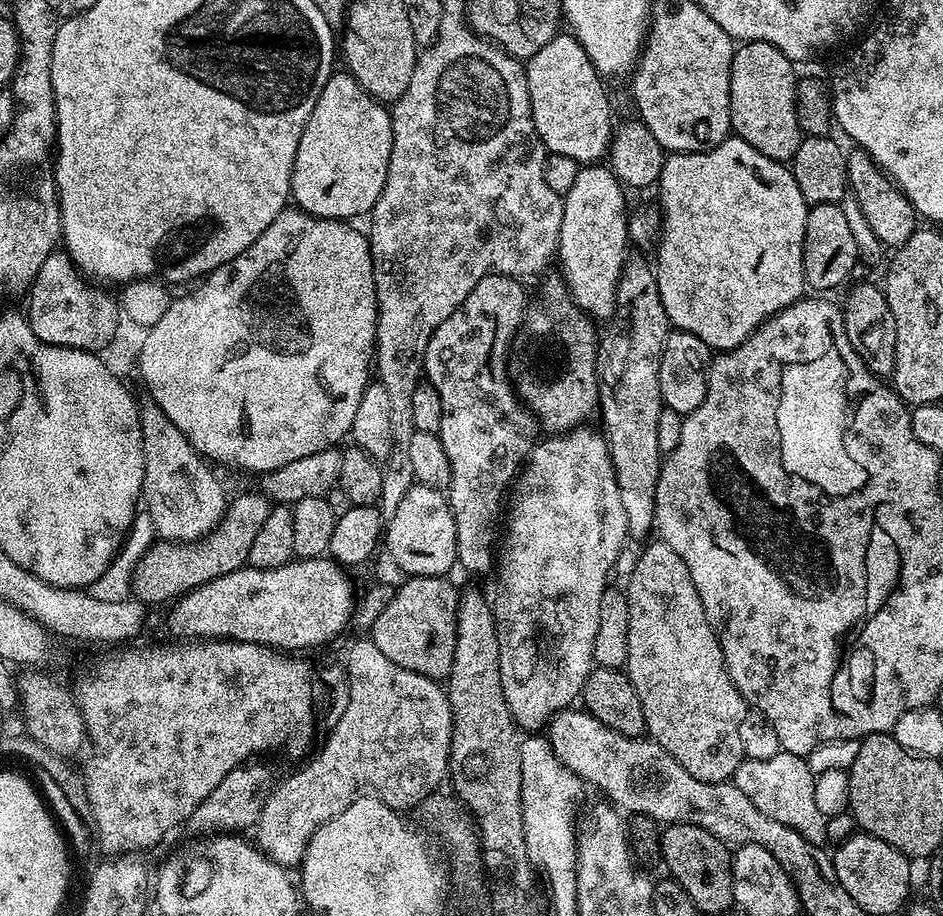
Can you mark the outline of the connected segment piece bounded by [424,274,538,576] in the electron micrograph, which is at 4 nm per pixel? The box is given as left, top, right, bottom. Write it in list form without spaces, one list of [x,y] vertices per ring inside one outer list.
[[[491,275],[487,276],[486,278],[482,278],[482,282],[478,282],[478,286],[474,286],[474,290],[470,290],[470,294],[466,298],[466,302],[462,302],[462,306],[458,306],[458,310],[454,310],[454,314],[450,314],[450,318],[446,318],[446,322],[442,322],[442,326],[438,326],[438,330],[434,330],[434,334],[430,338],[430,346],[426,346],[426,354],[424,355],[424,376],[426,377],[427,383],[432,384],[434,386],[434,390],[438,390],[438,394],[442,398],[442,426],[439,430],[439,438],[442,442],[442,447],[444,450],[446,450],[446,457],[450,460],[450,484],[448,486],[446,495],[448,498],[448,505],[450,506],[450,510],[454,514],[454,530],[456,531],[456,563],[459,565],[459,567],[462,569],[465,568],[466,571],[469,572],[472,576],[484,576],[493,571],[494,568],[494,552],[492,556],[492,543],[496,540],[496,519],[500,516],[500,503],[504,500],[504,491],[509,488],[510,485],[517,479],[518,473],[521,471],[522,465],[527,461],[527,458],[529,454],[532,453],[532,445],[537,443],[538,435],[536,436],[536,432],[538,433],[538,425],[536,422],[535,416],[532,415],[531,412],[527,411],[521,403],[521,401],[518,399],[515,391],[514,391],[514,384],[513,381],[510,379],[510,372],[508,376],[508,347],[512,344],[512,339],[516,336],[516,331],[521,331],[522,325],[525,323],[526,320],[526,307],[524,308],[524,288],[525,285],[521,283],[519,280],[513,280],[510,276],[498,276],[498,275]]]

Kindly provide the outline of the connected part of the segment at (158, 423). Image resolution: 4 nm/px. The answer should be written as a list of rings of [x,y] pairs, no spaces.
[[[141,403],[139,409],[144,451],[143,507],[148,507],[146,514],[152,519],[159,539],[173,540],[175,544],[195,544],[223,522],[229,497],[224,497],[219,478],[208,469],[211,468],[209,461],[194,450],[186,434],[170,422],[159,405]]]

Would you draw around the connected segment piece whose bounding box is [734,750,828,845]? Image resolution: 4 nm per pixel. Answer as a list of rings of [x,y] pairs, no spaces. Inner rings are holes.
[[[776,750],[773,756],[764,756],[761,760],[745,758],[734,777],[738,790],[742,790],[758,810],[786,826],[793,827],[810,842],[823,845],[827,838],[828,817],[818,810],[817,803],[814,802],[815,780],[816,776],[808,768],[805,757],[783,750]]]

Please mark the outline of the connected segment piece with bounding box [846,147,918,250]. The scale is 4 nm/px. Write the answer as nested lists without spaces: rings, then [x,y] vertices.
[[[853,147],[851,151],[847,153],[846,162],[850,195],[857,199],[867,225],[873,230],[874,237],[880,240],[881,245],[888,250],[902,247],[918,230],[916,211],[909,204],[904,193],[896,187],[892,177],[876,165],[870,154],[866,154],[858,147]]]

